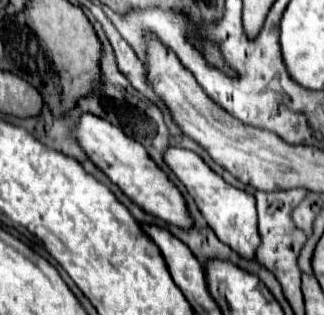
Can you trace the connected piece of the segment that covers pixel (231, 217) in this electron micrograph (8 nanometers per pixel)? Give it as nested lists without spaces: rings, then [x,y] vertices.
[[[171,147],[165,153],[165,163],[171,167],[171,171],[179,177],[179,181],[187,187],[189,195],[195,199],[197,207],[205,215],[209,227],[217,233],[217,237],[229,245],[235,253],[241,253],[245,259],[255,259],[257,245],[261,243],[261,237],[257,233],[257,211],[255,211],[255,197],[247,191],[241,191],[225,179],[221,179],[209,165],[193,151]]]

